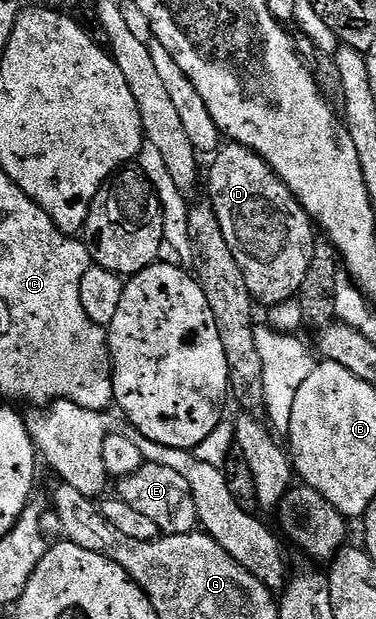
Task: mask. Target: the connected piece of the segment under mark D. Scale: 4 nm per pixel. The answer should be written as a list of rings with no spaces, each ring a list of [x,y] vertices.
[[[226,143],[219,148],[218,152],[213,154],[210,165],[210,197],[216,219],[220,219],[220,227],[224,227],[224,239],[228,239],[228,248],[232,255],[236,255],[236,263],[240,263],[240,271],[244,271],[244,283],[248,283],[248,291],[251,297],[259,306],[262,305],[282,305],[285,301],[293,302],[297,298],[300,287],[304,283],[304,275],[308,275],[308,263],[312,263],[312,251],[316,240],[316,226],[306,214],[306,208],[301,205],[293,191],[284,184],[279,177],[272,171],[272,167],[259,153],[253,153],[248,147]]]

